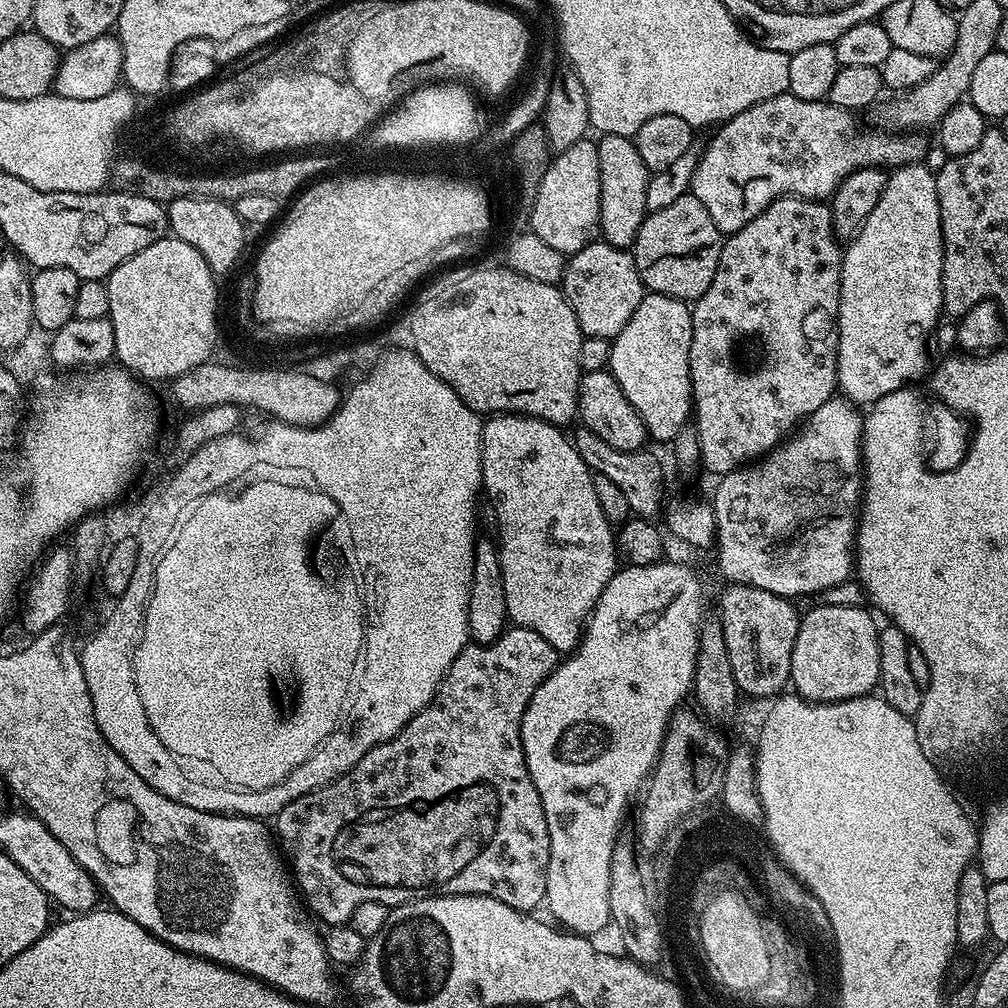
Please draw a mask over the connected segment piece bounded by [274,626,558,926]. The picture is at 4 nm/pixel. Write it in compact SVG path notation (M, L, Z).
M509 627L489 644L469 642L460 651L458 658L454 658L450 670L444 675L444 680L438 686L432 701L395 738L374 746L346 774L322 785L321 788L315 788L312 792L294 798L294 802L290 802L282 811L276 813L274 832L278 837L279 847L286 857L287 867L294 877L295 887L303 903L317 917L320 915L325 920L325 925L347 925L355 908L367 900L395 906L417 899L418 894L420 896L492 896L498 902L506 902L506 906L514 910L527 913L536 910L532 908L538 907L539 904L541 907L542 892L538 887L538 872L536 876L538 797L535 791L524 792L524 784L526 788L524 751L520 741L520 721L514 714L523 712L526 698L531 696L533 690L556 669L557 663L556 648L550 646L546 638L534 634L534 630L529 628Z

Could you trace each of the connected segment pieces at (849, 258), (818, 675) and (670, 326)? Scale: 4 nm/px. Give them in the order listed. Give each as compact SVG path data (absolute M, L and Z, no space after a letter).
M904 164L889 175L886 190L878 206L870 210L866 226L843 249L840 262L840 301L838 302L838 350L836 386L858 406L868 406L894 390L911 385L928 364L928 335L942 320L942 262L944 235L940 221L940 203L936 172L927 164Z
M821 602L816 606L801 615L798 638L794 638L790 684L795 695L814 704L833 704L839 700L869 695L880 682L880 634L878 624L872 621L873 613L864 606L832 606Z
M648 292L642 298L638 310L622 326L622 330L611 341L612 349L608 359L608 368L618 386L622 386L622 394L630 398L630 406L638 410L642 422L646 426L649 437L653 441L671 442L679 432L685 431L687 422L693 415L692 379L690 378L690 338L692 337L692 310L683 300L675 300L657 292Z

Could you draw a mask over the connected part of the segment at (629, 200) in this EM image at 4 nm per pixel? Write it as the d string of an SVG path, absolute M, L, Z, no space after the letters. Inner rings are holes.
M610 134L609 136L601 135L599 139L595 141L595 146L598 150L598 170L600 171L600 236L603 243L628 250L636 243L636 235L648 212L646 186L650 173L642 162L642 154L638 154L633 137Z

